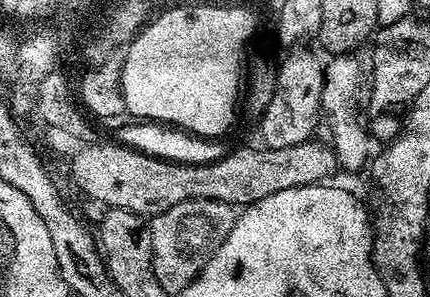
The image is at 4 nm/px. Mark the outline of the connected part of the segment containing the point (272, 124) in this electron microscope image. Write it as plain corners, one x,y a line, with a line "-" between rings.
290,50
290,52
286,56
286,61
283,62
281,65
280,63
277,65
276,68
276,90
272,94
272,102
268,102
268,110
264,110
264,114
262,117
257,121
258,128
262,131
262,140
261,143
265,145
267,148
283,148
284,146
296,146
300,142
304,142
305,140
311,139
315,135
314,127
318,124
318,118
320,120
320,113
322,112
322,104
321,104
321,94
324,90
324,80
325,74
323,72
323,61
318,61
316,57
313,56
310,52
294,52
298,50

